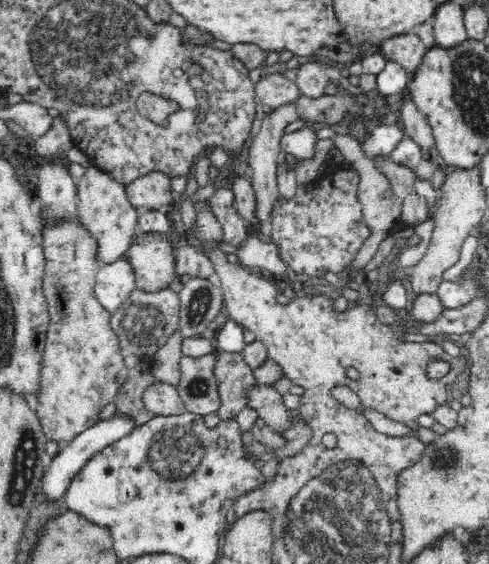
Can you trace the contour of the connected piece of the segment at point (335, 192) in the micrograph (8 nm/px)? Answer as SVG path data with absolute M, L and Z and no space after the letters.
M328 164L321 178L315 179L308 185L298 185L296 195L292 199L278 197L270 215L272 236L268 239L280 247L279 256L292 271L320 278L326 271L342 275L351 265L356 253L370 235L370 228L365 222L362 204L357 196L358 186L359 173L355 169L342 169Z

